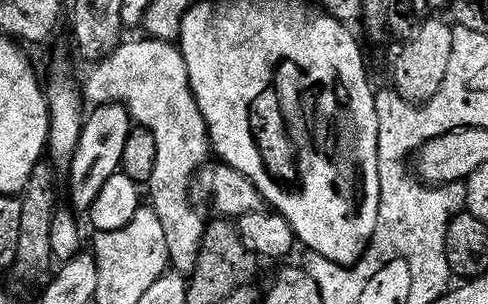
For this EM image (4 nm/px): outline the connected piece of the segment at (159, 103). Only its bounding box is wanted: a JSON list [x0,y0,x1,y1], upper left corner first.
[82,40,213,276]

